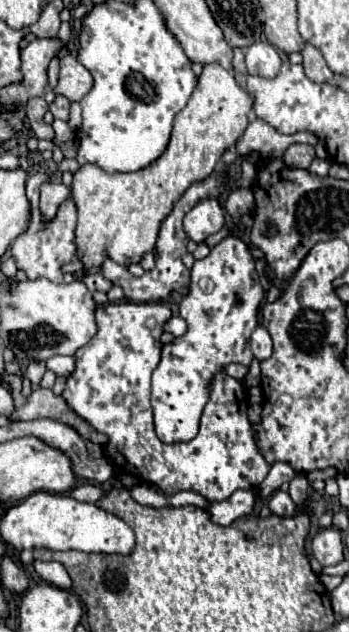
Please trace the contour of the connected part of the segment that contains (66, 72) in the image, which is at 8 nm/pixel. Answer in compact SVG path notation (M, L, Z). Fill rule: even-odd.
M66 55L66 57L60 59L58 85L54 89L48 89L44 99L48 101L48 104L51 104L54 97L64 95L70 101L80 101L90 91L90 85L92 85L90 73L82 65L78 65L76 57Z

